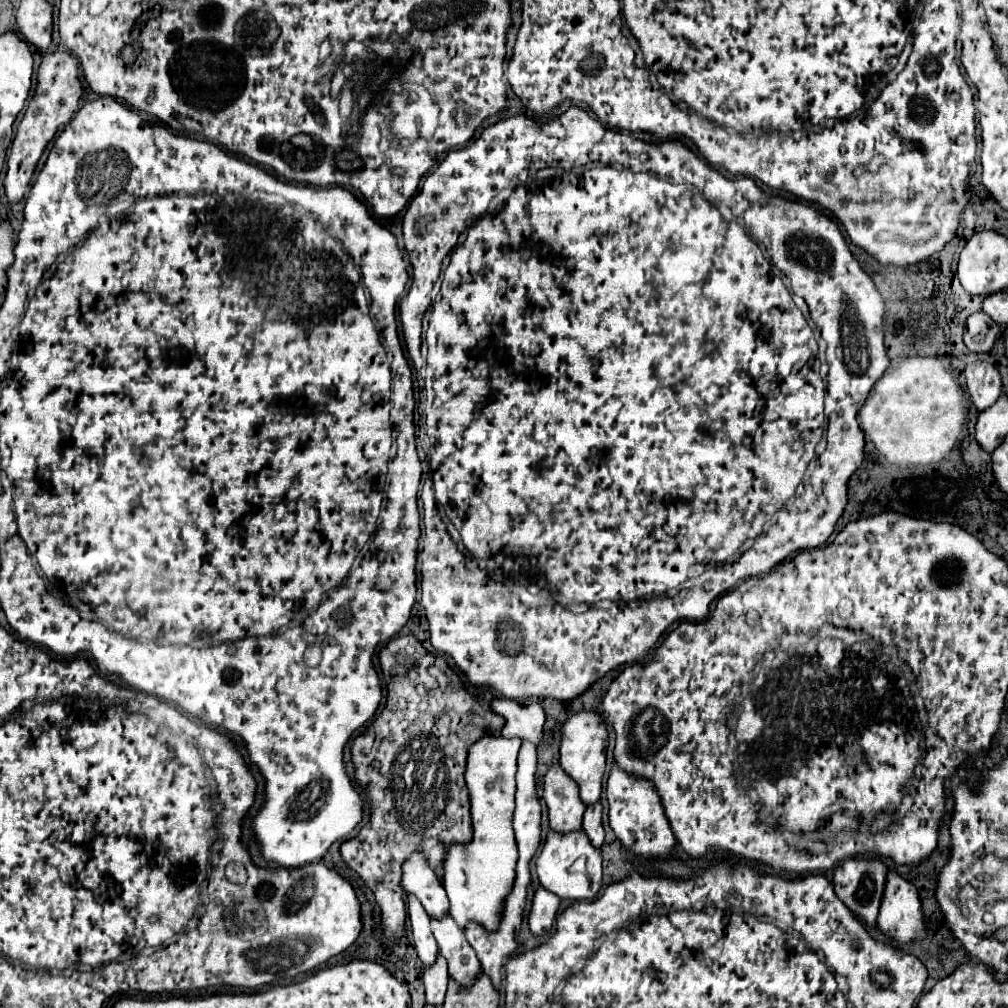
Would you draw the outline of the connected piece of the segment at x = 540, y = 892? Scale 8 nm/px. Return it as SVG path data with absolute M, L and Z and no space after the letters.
M543 886L537 888L533 896L533 906L529 912L529 928L535 936L543 936L545 932L549 932L559 910L559 902L561 898L557 894L551 894Z

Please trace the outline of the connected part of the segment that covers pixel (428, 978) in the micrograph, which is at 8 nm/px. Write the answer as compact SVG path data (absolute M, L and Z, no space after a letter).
M439 954L435 964L431 966L425 966L425 972L423 972L423 984L425 984L425 996L427 996L427 1002L433 1004L433 1006L439 1006L445 998L445 990L447 990L447 980L449 980L449 974L447 974L447 962L445 958Z

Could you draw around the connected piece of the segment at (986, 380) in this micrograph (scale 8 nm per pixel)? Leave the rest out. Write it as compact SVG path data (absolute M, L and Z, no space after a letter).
M971 362L965 368L965 376L967 392L971 394L971 402L977 406L977 410L985 410L987 406L991 406L1003 392L1001 374L989 362Z

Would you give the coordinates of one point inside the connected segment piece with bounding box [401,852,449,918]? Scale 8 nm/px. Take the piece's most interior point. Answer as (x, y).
(418, 877)

